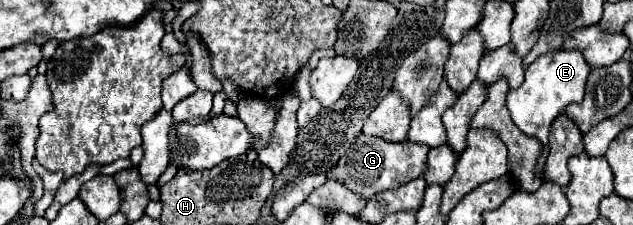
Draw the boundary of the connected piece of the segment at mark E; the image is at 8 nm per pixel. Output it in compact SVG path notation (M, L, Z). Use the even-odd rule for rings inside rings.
M556 50L548 56L540 56L532 66L526 68L526 78L520 88L508 92L508 110L512 114L514 124L526 134L534 136L544 144L542 156L538 160L536 172L543 179L544 166L548 156L548 138L552 120L572 102L580 102L584 98L584 86L588 78L590 66L576 50Z

